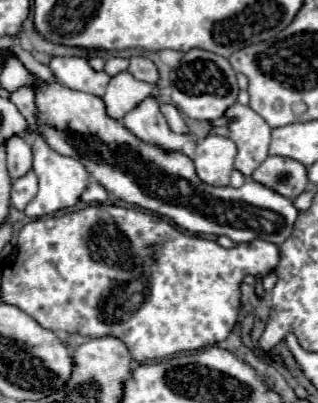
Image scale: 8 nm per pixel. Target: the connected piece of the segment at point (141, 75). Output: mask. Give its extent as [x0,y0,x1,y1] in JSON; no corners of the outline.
[127,57,159,83]

